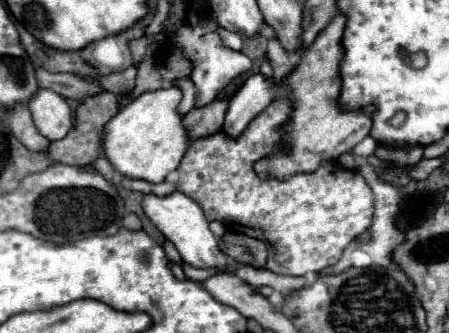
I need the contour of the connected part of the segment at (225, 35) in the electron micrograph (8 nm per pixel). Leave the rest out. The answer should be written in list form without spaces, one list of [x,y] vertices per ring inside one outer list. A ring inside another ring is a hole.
[[[219,27],[219,35],[221,35],[221,39],[223,39],[223,45],[225,45],[225,47],[235,49],[235,51],[239,51],[239,49],[241,49],[243,39],[241,39],[241,35],[239,35],[239,33],[231,33],[231,31],[227,31],[227,29],[221,29],[221,27]]]

